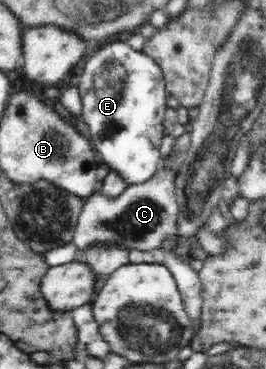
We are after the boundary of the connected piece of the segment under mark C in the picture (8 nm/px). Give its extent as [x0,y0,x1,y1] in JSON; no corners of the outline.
[72,166,178,252]

